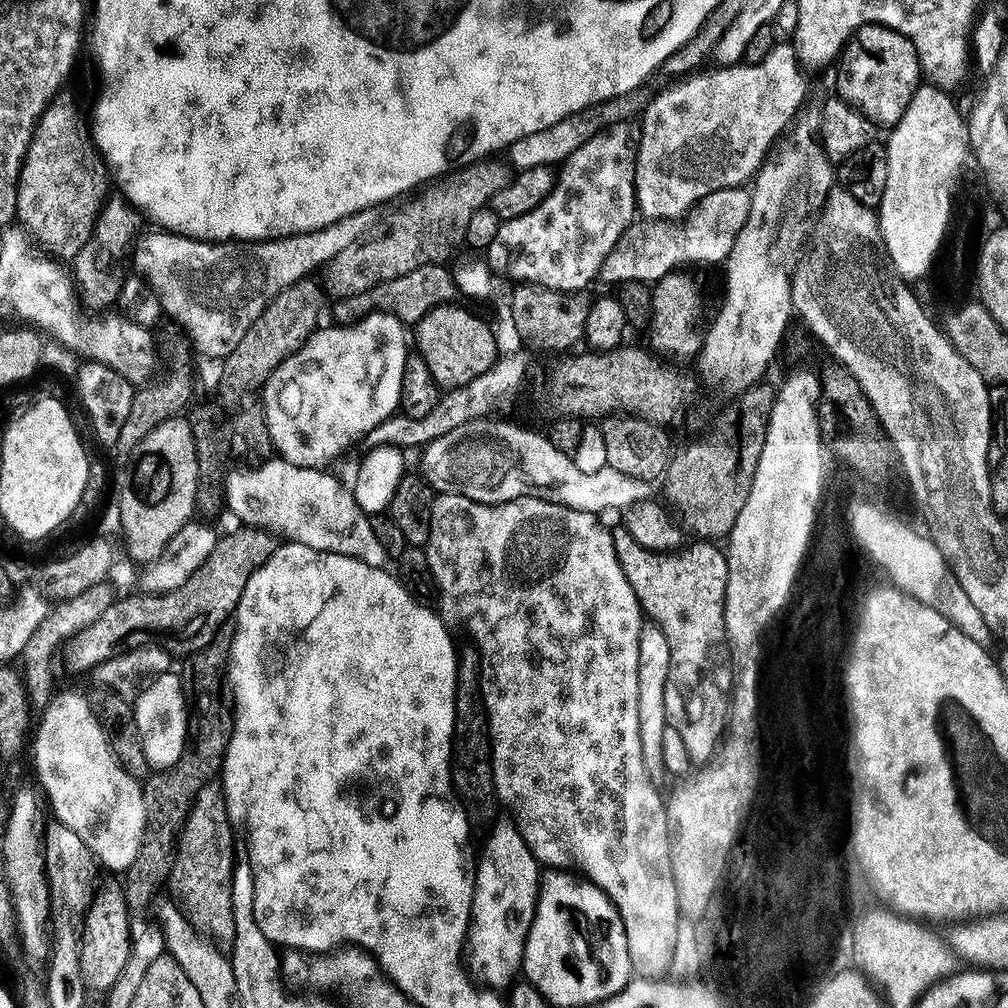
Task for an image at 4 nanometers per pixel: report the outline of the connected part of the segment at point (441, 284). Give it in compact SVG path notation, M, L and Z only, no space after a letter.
M429 266L419 268L417 272L406 274L397 280L389 280L379 284L374 290L363 292L357 296L352 296L348 300L337 303L336 316L341 325L351 326L371 316L374 312L389 312L392 316L397 316L406 326L415 326L435 308L441 308L443 304L453 303L457 299L458 289L452 279L451 271L444 266Z

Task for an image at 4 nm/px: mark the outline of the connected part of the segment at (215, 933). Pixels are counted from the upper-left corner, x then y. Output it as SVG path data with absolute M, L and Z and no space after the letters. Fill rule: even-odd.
M217 783L205 785L196 795L196 804L192 808L184 830L180 833L180 843L176 849L176 861L172 867L170 889L176 895L175 903L181 912L196 928L205 940L211 940L221 949L231 949L236 942L236 911L234 910L233 879L238 871L236 865L236 836L234 825L228 816L228 804L225 802L223 787Z

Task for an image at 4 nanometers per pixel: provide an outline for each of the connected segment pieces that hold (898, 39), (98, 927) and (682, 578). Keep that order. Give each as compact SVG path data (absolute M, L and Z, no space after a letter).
M866 24L851 40L848 41L842 55L839 57L840 73L836 76L836 88L840 91L839 99L849 109L855 110L863 116L865 121L876 124L888 124L895 126L899 123L911 100L915 96L916 89L922 84L920 71L920 59L914 50L911 40L895 32L892 28L882 28L878 24Z
M110 883L102 892L96 906L97 910L92 911L88 916L88 924L84 932L84 940L81 939L80 961L82 962L82 974L84 985L91 993L111 992L115 984L121 978L128 960L130 960L133 929L130 926L132 913L128 909L127 895L116 883Z
M620 526L612 532L612 541L618 554L618 562L638 598L640 607L647 619L661 628L666 634L666 642L670 642L670 664L680 664L676 672L680 676L688 676L688 680L700 680L700 668L716 668L712 672L712 680L716 680L716 696L712 700L723 700L728 696L729 683L733 680L733 672L728 653L727 628L725 618L728 557L720 552L715 543L692 542L688 549L677 551L675 554L665 554L644 548L630 535L628 529Z

